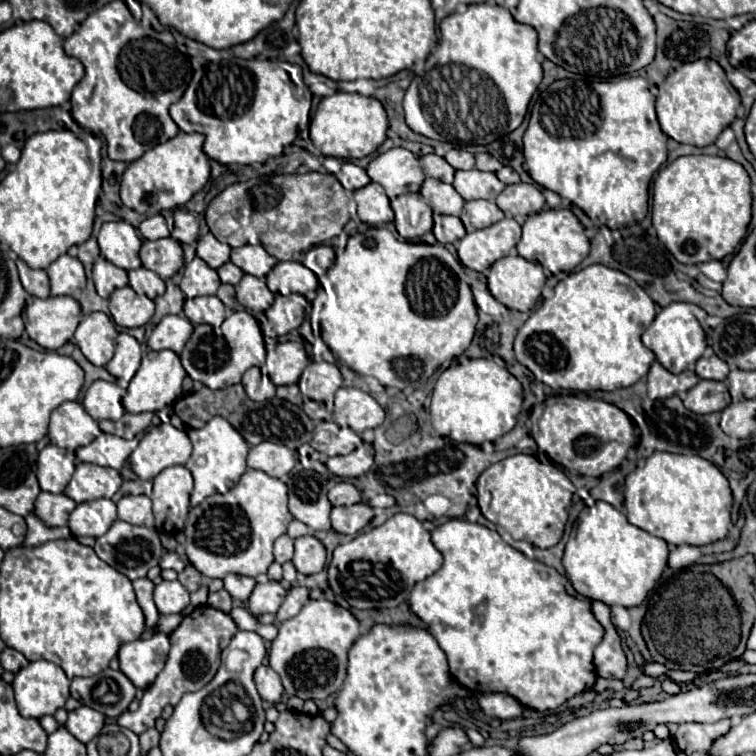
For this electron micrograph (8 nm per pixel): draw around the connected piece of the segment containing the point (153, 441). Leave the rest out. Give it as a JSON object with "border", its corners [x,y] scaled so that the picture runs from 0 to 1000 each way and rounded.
{"border":[[[210,561],[184,582],[184,590],[171,603],[171,614],[187,635],[200,635],[224,616],[245,614],[250,603],[253,582],[245,569]]]}

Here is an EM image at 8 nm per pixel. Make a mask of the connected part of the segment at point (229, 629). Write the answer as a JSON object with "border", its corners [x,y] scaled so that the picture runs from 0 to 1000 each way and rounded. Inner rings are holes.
{"border":[[[274,799],[266,804],[258,804],[250,815],[242,817],[237,831],[224,841],[226,844],[226,862],[218,876],[218,884],[205,897],[205,902],[194,910],[194,915],[189,918],[184,939],[163,942],[155,950],[155,958],[176,966],[179,971],[187,971],[194,963],[202,963],[205,952],[213,947],[213,939],[221,931],[231,934],[245,915],[266,913],[274,902],[279,902],[279,897],[284,894],[284,889],[292,878],[292,862],[300,854],[300,849],[308,844],[311,836],[313,836],[313,828],[308,825],[303,812],[284,807]]]}

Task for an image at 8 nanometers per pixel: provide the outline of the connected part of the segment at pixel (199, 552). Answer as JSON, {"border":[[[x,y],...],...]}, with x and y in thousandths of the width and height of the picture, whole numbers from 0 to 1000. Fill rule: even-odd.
{"border":[[[327,622],[316,640],[300,653],[282,653],[250,675],[245,693],[245,733],[274,765],[295,765],[306,757],[340,765],[353,759],[361,743],[361,717],[380,704],[385,688],[377,638],[345,622]]]}

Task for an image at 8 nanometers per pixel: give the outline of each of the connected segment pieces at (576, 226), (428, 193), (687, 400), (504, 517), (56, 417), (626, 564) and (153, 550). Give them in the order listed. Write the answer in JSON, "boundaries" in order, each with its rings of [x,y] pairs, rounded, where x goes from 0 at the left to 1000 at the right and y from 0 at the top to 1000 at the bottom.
{"boundaries":[[[[716,278],[702,283],[692,296],[692,312],[684,323],[684,333],[702,347],[713,347],[718,354],[737,360],[755,360],[779,336],[779,315],[771,296],[755,278]]],[[[562,235],[557,246],[557,259],[567,267],[570,278],[578,283],[597,283],[597,286],[610,286],[612,278],[612,262],[610,257],[589,241],[581,241],[575,235]]],[[[925,503],[922,511],[917,511],[906,524],[903,534],[909,542],[919,548],[940,548],[948,542],[956,542],[967,532],[964,516],[959,505],[946,503]]],[[[720,598],[681,601],[647,616],[634,630],[630,646],[630,659],[639,683],[673,704],[681,714],[702,717],[710,725],[729,725],[742,714],[761,643]]],[[[83,532],[70,542],[65,558],[65,579],[67,587],[99,595],[104,590],[115,590],[134,574],[128,558],[110,542],[104,532]]],[[[788,664],[766,680],[745,733],[749,762],[763,786],[795,794],[803,802],[848,802],[872,770],[882,749],[885,722],[880,714],[837,696],[827,680],[803,664]]],[[[152,688],[149,696],[142,701],[142,706],[131,709],[126,722],[123,722],[126,733],[142,743],[147,751],[152,751],[155,757],[160,757],[163,762],[168,762],[171,767],[181,767],[181,765],[192,765],[194,757],[210,746],[210,738],[216,735],[216,722],[210,717],[210,704],[205,698],[194,698],[194,696],[173,696],[163,688]]]]}

